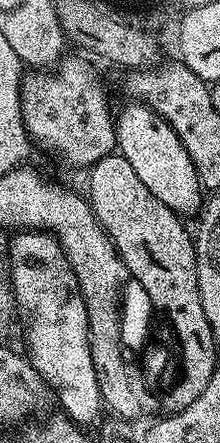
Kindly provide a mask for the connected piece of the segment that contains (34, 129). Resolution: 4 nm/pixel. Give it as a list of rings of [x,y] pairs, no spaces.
[[[64,57],[59,65],[50,72],[36,70],[24,73],[23,86],[19,89],[19,99],[23,107],[21,116],[27,129],[27,137],[31,139],[36,147],[48,150],[59,158],[64,158],[71,166],[84,166],[90,168],[97,160],[101,160],[106,154],[116,149],[115,144],[115,119],[107,107],[107,98],[99,87],[99,78],[95,70],[86,62],[88,59]]]

